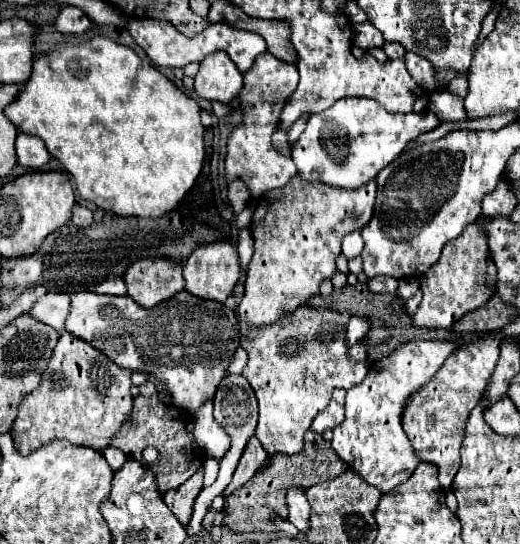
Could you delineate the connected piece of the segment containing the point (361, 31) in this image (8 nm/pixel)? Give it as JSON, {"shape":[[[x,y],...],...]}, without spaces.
{"shape":[[[363,22],[353,26],[353,44],[361,48],[371,48],[371,46],[383,46],[385,40],[383,34],[379,34],[375,26],[371,26],[371,22]]]}

